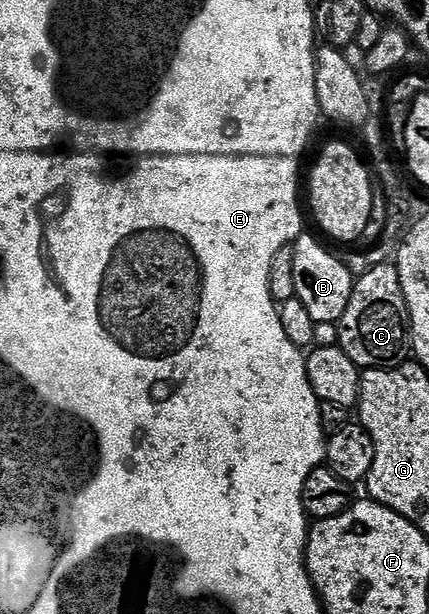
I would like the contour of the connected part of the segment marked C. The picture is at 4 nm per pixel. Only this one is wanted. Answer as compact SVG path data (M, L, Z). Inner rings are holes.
M394 262L379 263L355 279L349 305L338 321L339 343L360 369L398 367L409 355L411 333L407 318L407 302L401 289L401 277Z

